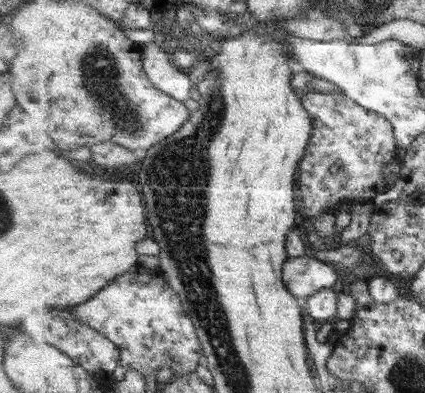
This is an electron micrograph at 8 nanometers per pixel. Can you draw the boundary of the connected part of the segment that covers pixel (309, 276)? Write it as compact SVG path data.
M312 257L290 258L284 265L283 279L293 294L305 301L321 289L334 288L343 280L338 265Z

